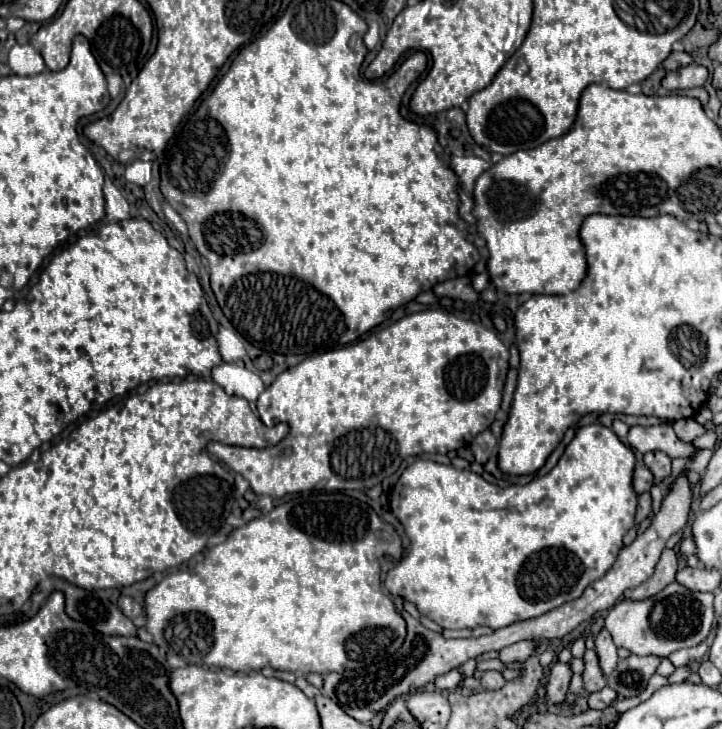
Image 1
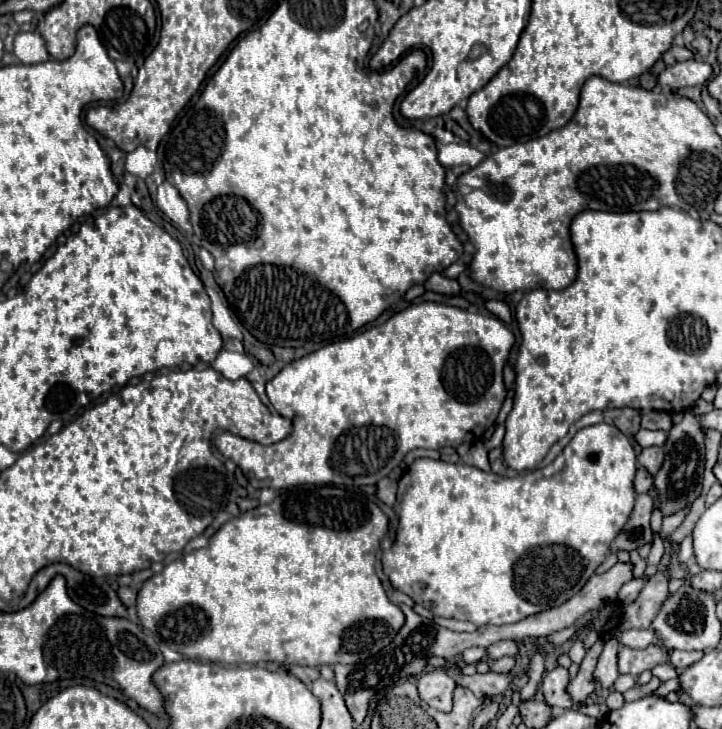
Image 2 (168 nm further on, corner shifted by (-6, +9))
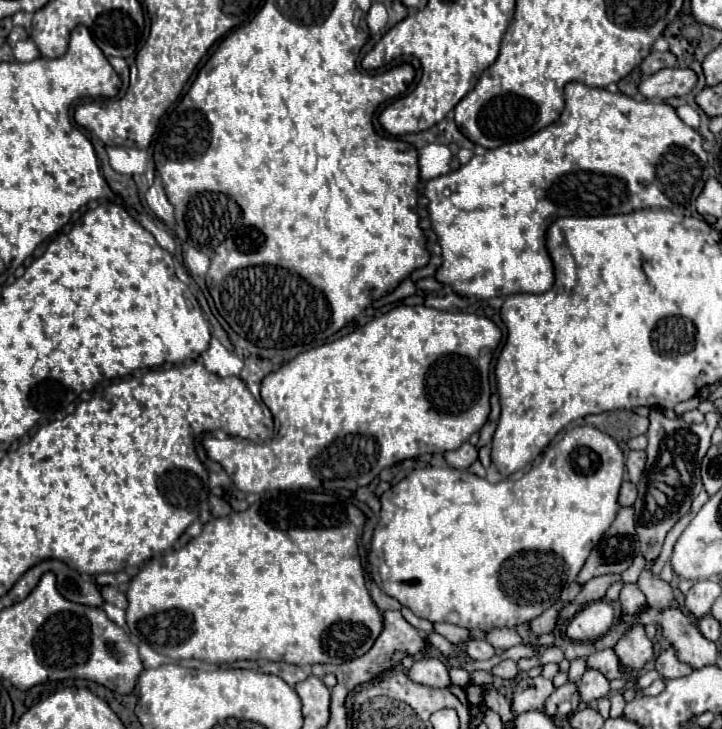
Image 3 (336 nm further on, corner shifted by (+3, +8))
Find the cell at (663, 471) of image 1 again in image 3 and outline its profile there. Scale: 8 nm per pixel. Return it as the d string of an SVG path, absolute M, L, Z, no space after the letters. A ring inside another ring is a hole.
M630 451L628 459L626 459L626 469L628 469L628 479L630 483L638 483L644 471L644 463L646 463L646 451Z

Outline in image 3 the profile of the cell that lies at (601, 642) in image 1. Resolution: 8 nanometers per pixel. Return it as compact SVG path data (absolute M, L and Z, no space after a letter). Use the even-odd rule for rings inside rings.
M588 669L584 673L584 677L578 681L578 693L580 693L580 699L582 703L592 703L600 697L606 697L610 691L610 681L600 673L600 671L594 671L594 669Z

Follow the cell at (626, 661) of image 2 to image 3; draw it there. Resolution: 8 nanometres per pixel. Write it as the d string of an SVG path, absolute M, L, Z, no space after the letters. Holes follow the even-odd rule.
M604 649L604 651L596 651L592 653L588 659L586 659L586 667L588 669L596 669L596 671L602 671L602 675L606 675L606 679L620 679L620 677L626 677L622 671L620 671L620 663L618 663L618 657L612 649Z

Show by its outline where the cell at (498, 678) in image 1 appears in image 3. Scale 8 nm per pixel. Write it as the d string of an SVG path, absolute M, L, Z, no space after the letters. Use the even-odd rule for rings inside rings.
M504 659L504 661L500 661L500 663L492 669L492 673L494 673L494 677L500 677L500 679L514 679L520 671L518 671L516 661Z

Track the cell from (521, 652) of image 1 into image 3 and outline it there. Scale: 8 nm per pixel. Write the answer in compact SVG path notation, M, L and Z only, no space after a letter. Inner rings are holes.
M470 639L464 643L464 651L470 659L490 659L494 657L494 647L484 639Z

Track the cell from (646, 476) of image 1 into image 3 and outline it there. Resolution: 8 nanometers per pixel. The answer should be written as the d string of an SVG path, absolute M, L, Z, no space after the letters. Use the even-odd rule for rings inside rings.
M624 481L620 487L620 497L618 497L618 505L620 507L630 507L636 501L636 487L630 481Z

